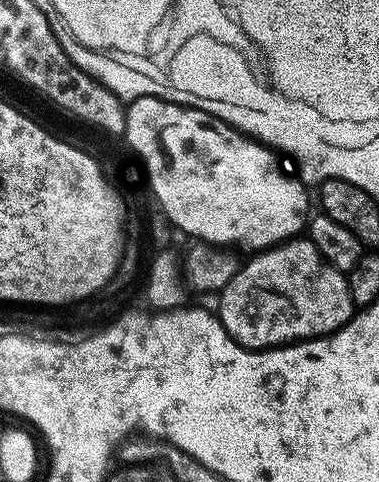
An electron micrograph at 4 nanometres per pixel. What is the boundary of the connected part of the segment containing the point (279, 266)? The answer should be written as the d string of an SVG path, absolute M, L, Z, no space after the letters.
M294 237L275 247L261 249L254 259L245 259L238 271L219 292L221 304L216 314L225 332L250 351L264 351L270 347L284 347L302 339L320 339L347 325L355 314L355 304L349 292L346 272L332 267L307 237Z

